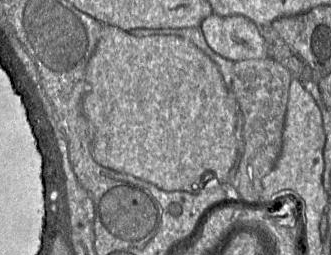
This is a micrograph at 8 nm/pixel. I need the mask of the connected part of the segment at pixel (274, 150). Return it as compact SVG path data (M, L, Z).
M271 57L235 62L232 94L243 114L245 150L230 193L241 205L253 206L262 196L262 179L275 166L282 149L282 136L292 74Z

